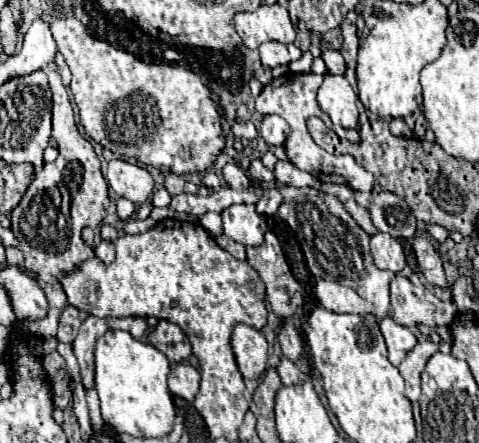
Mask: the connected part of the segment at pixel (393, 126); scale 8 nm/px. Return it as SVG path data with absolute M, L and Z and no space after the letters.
M402 118L393 119L390 123L390 131L395 136L412 138L413 131L406 125Z

